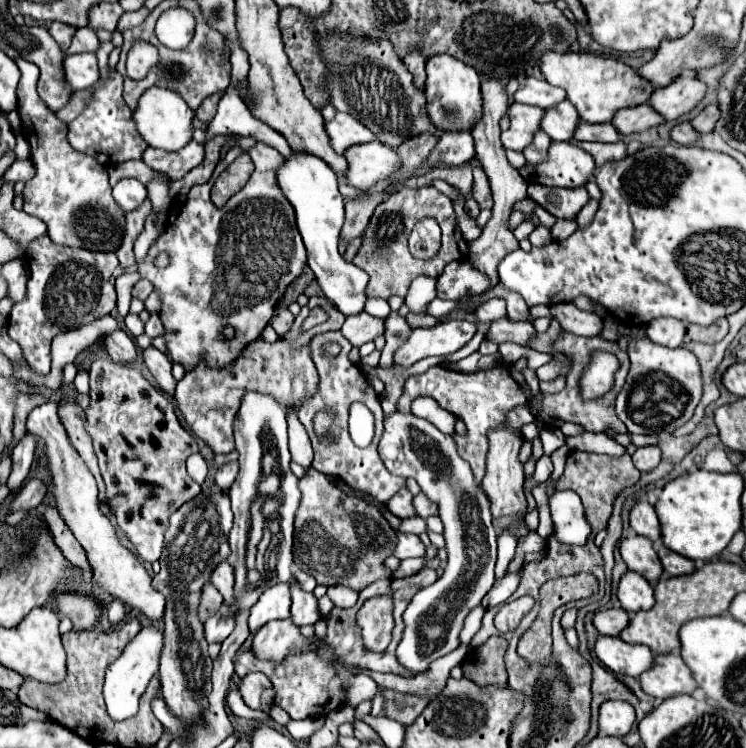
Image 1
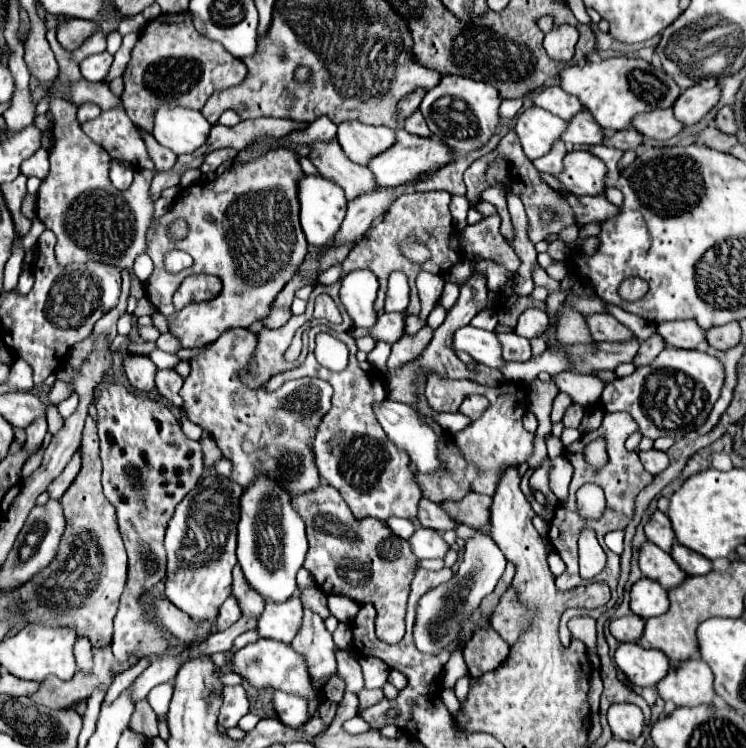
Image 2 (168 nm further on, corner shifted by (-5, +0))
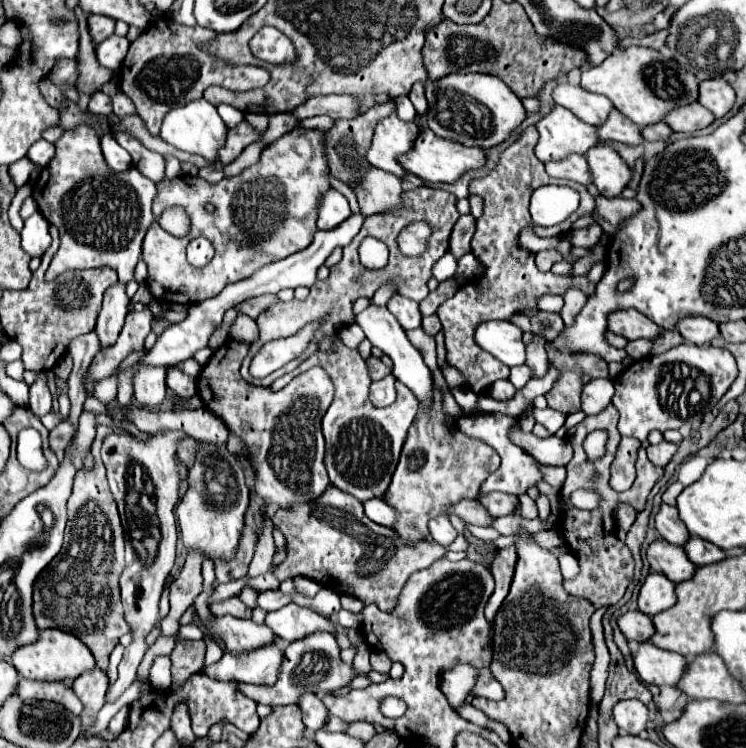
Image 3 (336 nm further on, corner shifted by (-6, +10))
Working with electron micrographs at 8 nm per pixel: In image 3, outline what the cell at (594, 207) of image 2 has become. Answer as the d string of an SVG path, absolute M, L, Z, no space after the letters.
M596 196L596 208L592 212L592 218L604 228L606 234L614 234L622 220L634 216L640 210L640 204L636 200L626 200L622 196L606 198Z

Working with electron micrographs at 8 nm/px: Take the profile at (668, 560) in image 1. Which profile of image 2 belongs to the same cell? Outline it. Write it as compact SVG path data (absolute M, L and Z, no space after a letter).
M679 542L673 544L673 550L671 550L671 556L673 560L689 574L689 576L697 576L697 574L707 574L713 570L711 566L711 560L695 554L693 550L687 550L687 546L679 546Z

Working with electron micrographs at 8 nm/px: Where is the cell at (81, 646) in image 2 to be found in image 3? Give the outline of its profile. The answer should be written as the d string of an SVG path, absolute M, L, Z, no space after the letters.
M94 666L92 670L84 672L80 678L74 680L72 690L76 692L76 696L86 706L86 710L80 714L80 718L82 718L82 730L92 724L96 712L102 708L104 696L106 696L106 688L108 688L106 672L100 670L98 666Z

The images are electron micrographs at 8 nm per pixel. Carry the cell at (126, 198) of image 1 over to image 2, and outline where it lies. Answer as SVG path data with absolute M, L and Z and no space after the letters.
M111 160L111 170L109 170L109 178L113 182L113 186L117 190L125 190L127 186L131 186L133 182L133 166L129 162L123 162L123 160Z

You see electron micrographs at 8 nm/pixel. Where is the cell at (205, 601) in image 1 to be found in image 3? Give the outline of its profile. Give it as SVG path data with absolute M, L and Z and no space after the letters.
M238 596L210 604L210 612L216 614L216 616L230 614L230 616L236 616L236 618L250 618L252 616L252 608L248 608Z

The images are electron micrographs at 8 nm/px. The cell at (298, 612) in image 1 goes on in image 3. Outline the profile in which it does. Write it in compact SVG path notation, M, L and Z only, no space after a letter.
M316 632L312 636L304 636L304 640L296 640L296 644L290 644L284 652L284 664L280 670L280 676L274 686L252 686L252 684L240 684L240 692L244 692L248 698L252 698L258 704L278 706L278 704L296 704L296 700L306 694L326 694L344 688L350 684L350 680L356 676L352 666L346 666L340 658L340 646L336 638L330 632Z

